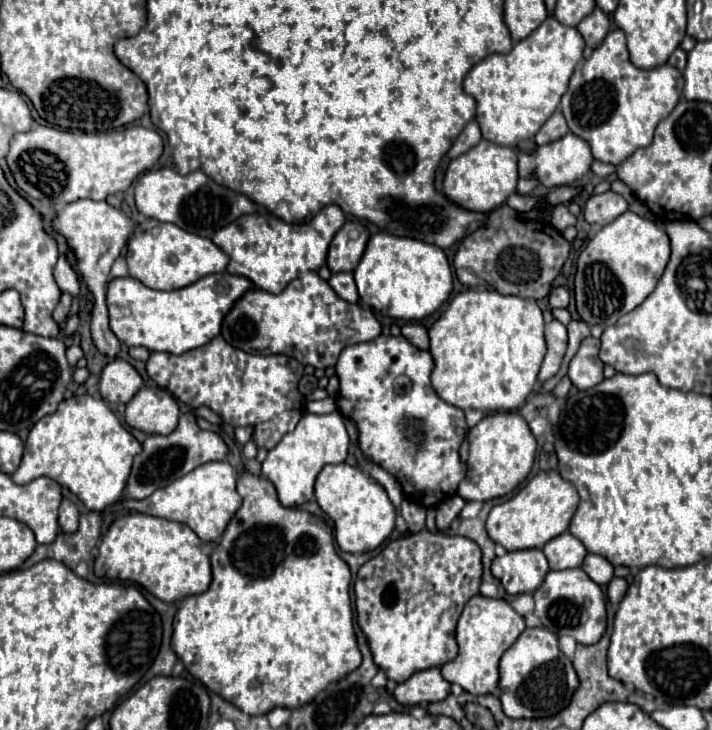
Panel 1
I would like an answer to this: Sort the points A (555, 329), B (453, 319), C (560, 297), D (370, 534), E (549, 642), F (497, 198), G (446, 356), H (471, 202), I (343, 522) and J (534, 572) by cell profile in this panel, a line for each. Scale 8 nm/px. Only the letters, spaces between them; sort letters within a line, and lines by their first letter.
A
B G
C
D I
E
F H
J

